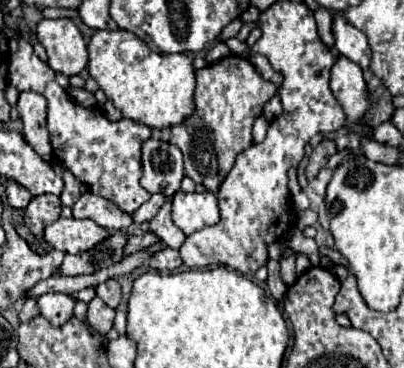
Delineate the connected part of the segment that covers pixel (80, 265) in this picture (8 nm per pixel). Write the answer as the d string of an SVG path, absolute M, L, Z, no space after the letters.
M113 232L105 242L97 244L93 250L81 254L65 254L59 272L63 276L79 276L79 274L93 274L101 268L117 264L123 258L125 242L127 236L123 232Z

